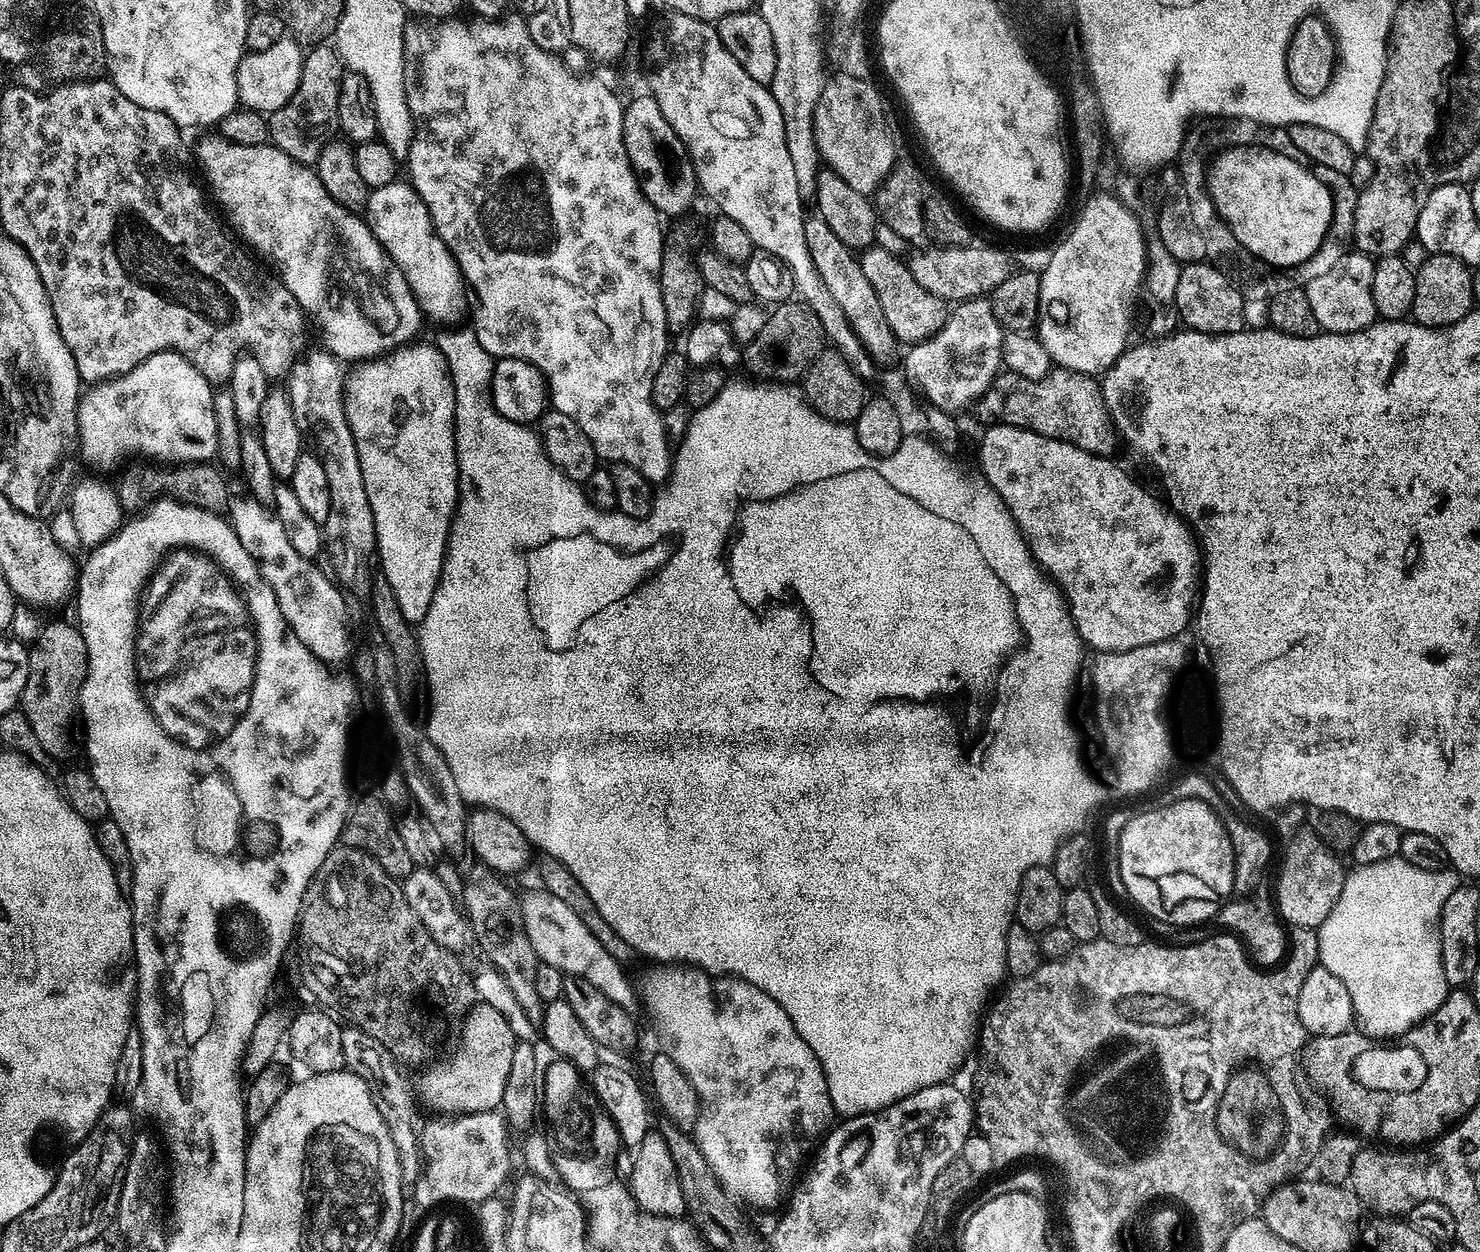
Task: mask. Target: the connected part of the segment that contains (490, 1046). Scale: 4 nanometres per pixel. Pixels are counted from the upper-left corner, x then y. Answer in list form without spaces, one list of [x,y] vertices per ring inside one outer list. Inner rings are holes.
[[[477,1002],[469,1008],[462,1027],[464,1029],[460,1032],[460,1045],[456,1053],[445,1064],[436,1064],[432,1068],[432,1104],[440,1112],[452,1112],[448,1114],[499,1109],[517,1039],[506,1018],[483,1002]]]

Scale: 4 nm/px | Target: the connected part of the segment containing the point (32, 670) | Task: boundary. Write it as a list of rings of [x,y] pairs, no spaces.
[[[56,620],[37,634],[30,648],[28,677],[24,693],[20,695],[22,710],[30,726],[34,726],[34,735],[42,742],[42,750],[46,750],[53,761],[68,760],[72,756],[72,727],[78,724],[78,694],[88,673],[86,642],[75,623]]]

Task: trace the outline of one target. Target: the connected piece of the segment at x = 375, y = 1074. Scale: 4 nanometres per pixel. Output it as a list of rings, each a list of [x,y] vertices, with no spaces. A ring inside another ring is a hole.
[[[355,1026],[344,1029],[342,1036],[342,1050],[345,1067],[360,1078],[370,1087],[370,1096],[374,1106],[386,1122],[390,1130],[391,1138],[394,1141],[395,1150],[398,1152],[398,1161],[402,1161],[404,1168],[404,1184],[406,1189],[402,1195],[410,1196],[410,1186],[415,1184],[416,1167],[422,1164],[422,1150],[418,1130],[414,1128],[416,1122],[416,1110],[410,1096],[405,1078],[398,1070],[399,1063],[396,1058],[377,1039],[370,1038],[368,1034]]]

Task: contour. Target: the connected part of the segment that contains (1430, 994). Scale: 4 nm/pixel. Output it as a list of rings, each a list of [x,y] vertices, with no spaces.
[[[1400,855],[1386,858],[1382,862],[1362,864],[1353,867],[1353,869],[1353,872],[1351,869],[1344,877],[1342,894],[1338,898],[1338,902],[1334,902],[1334,910],[1330,910],[1326,922],[1322,922],[1318,929],[1320,938],[1319,963],[1326,970],[1330,970],[1330,974],[1334,974],[1334,978],[1338,978],[1338,982],[1342,982],[1342,986],[1346,986],[1346,991],[1350,993],[1352,1014],[1359,1031],[1366,1036],[1371,1036],[1374,1040],[1384,1042],[1389,1038],[1399,1038],[1405,1032],[1423,1024],[1426,1017],[1434,1014],[1434,1010],[1438,1010],[1438,1006],[1442,1006],[1442,1002],[1448,996],[1450,987],[1446,980],[1446,974],[1443,973],[1442,950],[1439,944],[1439,922],[1444,900],[1454,892],[1456,887],[1462,884],[1462,877],[1451,866],[1445,866],[1438,870],[1421,870],[1418,866],[1410,866],[1410,862],[1406,862]]]

